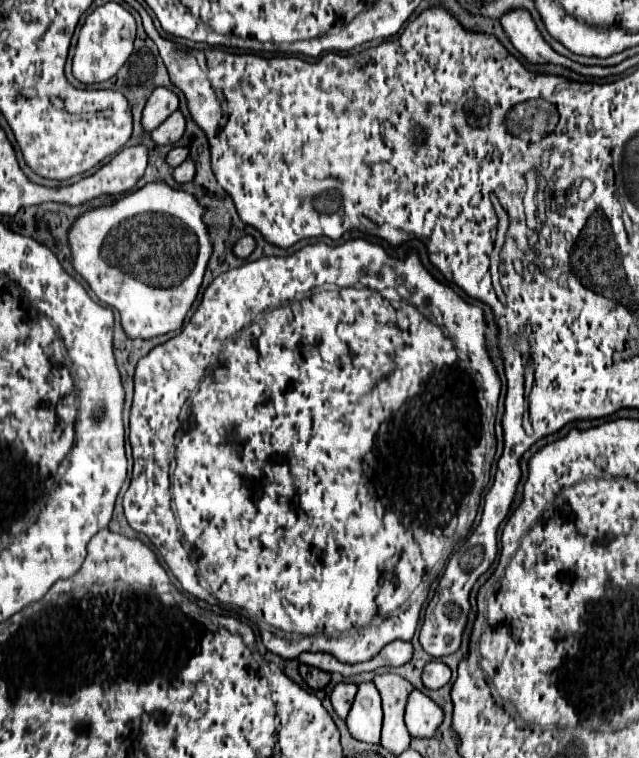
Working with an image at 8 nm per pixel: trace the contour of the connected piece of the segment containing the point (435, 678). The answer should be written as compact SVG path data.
M430 661L430 663L424 667L422 683L424 683L428 689L440 689L440 687L446 685L448 681L450 681L450 669L448 669L448 665L444 665L442 661Z

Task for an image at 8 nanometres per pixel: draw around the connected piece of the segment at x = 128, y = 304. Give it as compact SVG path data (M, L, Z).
M148 183L142 189L124 195L110 207L86 211L70 229L68 241L72 249L72 265L86 279L94 295L120 311L122 327L128 337L150 339L166 335L182 327L210 259L210 239L202 223L202 207L198 201L184 193L174 191L166 183Z

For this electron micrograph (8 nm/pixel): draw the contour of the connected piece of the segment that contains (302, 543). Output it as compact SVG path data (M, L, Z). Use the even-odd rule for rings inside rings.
M366 239L346 241L344 245L336 245L336 247L328 247L328 245L324 245L324 243L316 243L316 245L308 245L308 247L300 249L296 255L288 255L288 257L262 257L262 259L258 259L258 261L250 261L250 263L246 263L246 265L242 265L242 267L238 267L238 269L230 269L230 271L218 275L218 277L206 287L198 311L192 315L192 319L190 319L188 325L182 329L182 333L178 333L176 337L168 339L166 343L154 347L146 357L142 357L142 359L138 361L136 375L134 375L134 403L132 403L132 413L130 413L130 445L132 445L132 453L134 453L134 473L132 473L132 483L130 483L130 487L128 487L128 491L126 491L126 495L124 495L124 515L126 515L128 523L130 523L130 527L132 527L134 531L144 533L144 535L148 537L165 564L170 567L170 571L174 573L174 577L180 581L180 585L182 585L184 591L196 595L196 598L202 599L210 605L222 603L222 605L230 605L232 609L240 611L246 619L250 619L252 623L258 625L260 635L262 635L262 643L266 645L266 649L272 651L272 653L276 653L276 655L280 655L280 657L284 657L284 659L294 659L294 657L298 657L298 655L304 653L304 651L322 651L322 653L332 653L332 655L334 655L338 661L342 661L342 663L360 663L360 661L372 659L386 643L390 643L390 641L394 641L394 639L410 641L412 635L414 635L414 631L416 631L418 615L420 615L420 605L424 603L424 599L426 599L426 595L428 595L428 587L430 587L430 583L432 583L434 579L438 579L438 575L440 575L438 569L442 569L442 565L444 565L446 559L448 559L448 553L450 553L450 551L446 551L446 549L454 543L454 539L462 539L464 533L468 533L468 529L472 527L474 517L476 517L476 511L478 511L478 505L480 505L480 495L482 495L482 491L484 491L484 487L488 485L488 479L490 479L490 463L492 463L492 457L494 457L494 453L496 453L494 419L496 419L496 405L498 405L496 401L498 401L498 395L500 395L500 379L498 379L498 375L496 375L496 371L494 371L494 365L490 363L490 359L488 359L488 355L486 355L486 347L484 347L484 329L486 329L486 323L484 323L484 313L482 313L482 309L476 307L476 305L466 303L466 301L464 301L456 291L452 291L448 285L442 285L440 281L436 281L436 279L422 267L422 263L420 263L420 259L418 259L416 253L410 253L404 261L400 261L400 259L394 259L394 257L386 255L386 251L384 251L380 245L374 245L374 243L366 241ZM388 287L394 287L394 289L400 293L402 301L388 301L386 297L382 297L380 293L376 293L376 291L384 291L384 289L388 289ZM424 311L428 311L434 319L428 317L428 313L424 313ZM268 385L274 387L276 391L274 391L274 393L268 393L268 391L270 391ZM186 401L188 401L188 419L186 419L188 427L186 427L184 433L178 435L178 441L176 441L176 469L174 469L174 477L172 477L172 495L174 495L176 505L212 505L212 509L210 509L210 519L208 519L206 523L202 521L202 525L194 521L194 523L190 525L190 529L188 529L188 521L186 521L186 527L184 527L182 523L178 525L178 521L175 519L170 491L169 472L170 462L174 459L174 437L176 437L176 432L180 427L179 415ZM244 479L250 481L250 483L246 483L246 487L244 487L244 489L248 491L248 495L246 495L246 491L242 491ZM192 553L198 553L198 567L196 567L194 561L192 561ZM278 629L288 631L288 633L300 633L300 635L306 635L306 637L304 637L304 639L282 639L282 637L278 637Z

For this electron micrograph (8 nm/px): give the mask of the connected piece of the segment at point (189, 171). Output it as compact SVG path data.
M186 159L182 165L178 165L174 169L172 177L174 177L176 183L188 183L188 181L192 181L194 179L194 161Z

